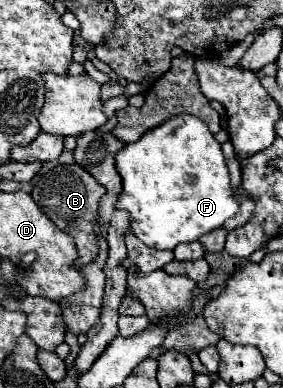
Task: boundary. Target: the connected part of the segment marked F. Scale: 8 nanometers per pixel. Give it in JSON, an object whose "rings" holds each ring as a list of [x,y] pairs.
{"rings":[[[177,116],[159,128],[145,132],[137,142],[125,144],[115,156],[117,172],[123,178],[123,192],[117,208],[127,210],[133,234],[149,248],[173,250],[177,244],[195,242],[203,234],[217,230],[239,212],[239,202],[233,196],[229,170],[221,152],[221,144],[197,116]]]}

